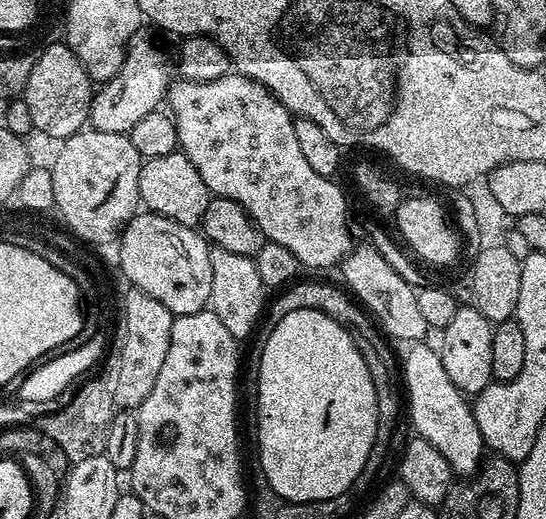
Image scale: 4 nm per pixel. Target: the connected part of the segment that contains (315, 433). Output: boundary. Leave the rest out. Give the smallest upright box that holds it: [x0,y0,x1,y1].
[257,305,377,503]

